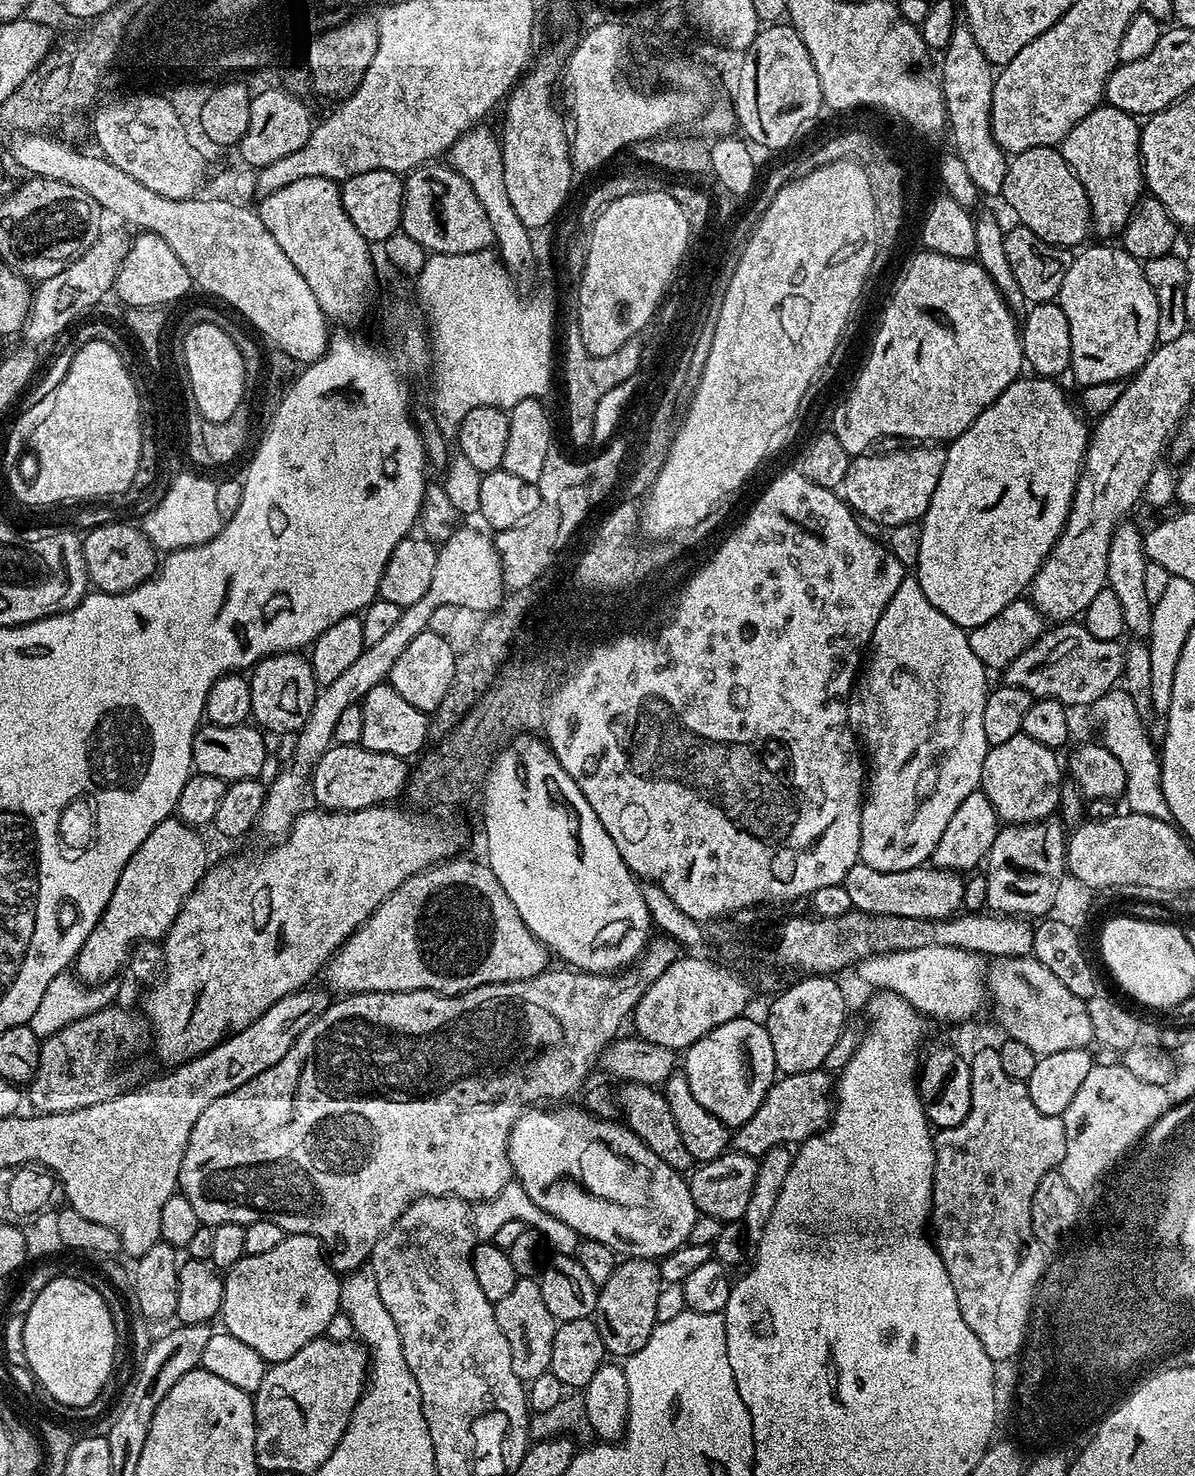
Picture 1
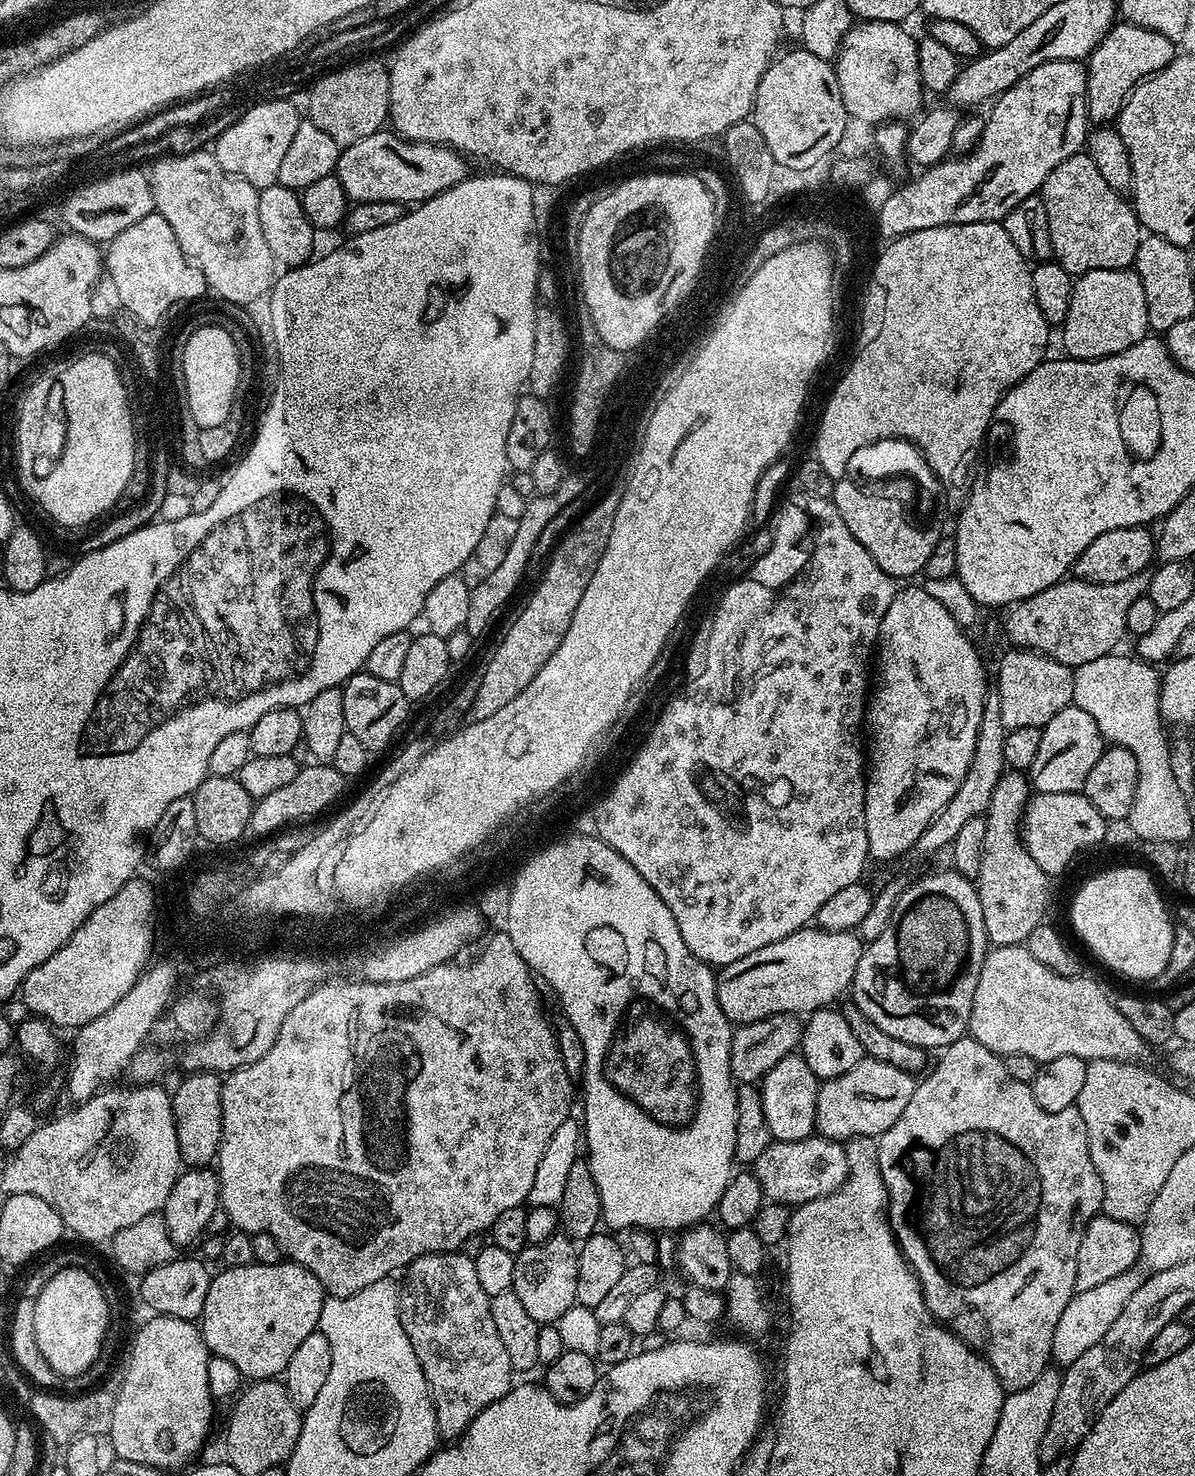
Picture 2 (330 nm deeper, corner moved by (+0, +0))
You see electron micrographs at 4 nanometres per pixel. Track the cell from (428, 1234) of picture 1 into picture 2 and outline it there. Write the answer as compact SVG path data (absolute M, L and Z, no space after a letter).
M460 1250L431 1252L407 1265L404 1274L404 1285L401 1283L398 1288L402 1330L406 1330L406 1338L410 1338L414 1354L418 1354L432 1408L436 1411L436 1427L441 1433L449 1432L452 1438L456 1438L479 1412L498 1402L514 1387L510 1354L506 1354L506 1346L502 1346L502 1338L498 1338L488 1305L490 1298L478 1283L478 1270L473 1257L464 1255Z

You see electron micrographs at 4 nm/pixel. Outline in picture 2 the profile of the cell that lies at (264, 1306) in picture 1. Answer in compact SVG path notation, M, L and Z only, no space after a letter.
M249 1262L225 1267L212 1276L198 1327L211 1355L234 1362L249 1381L270 1380L286 1370L306 1334L319 1329L325 1299L322 1282L301 1264Z

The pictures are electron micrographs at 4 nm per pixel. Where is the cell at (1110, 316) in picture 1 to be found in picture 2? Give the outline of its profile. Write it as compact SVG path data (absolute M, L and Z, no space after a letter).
M1132 268L1090 270L1075 277L1070 298L1070 310L1062 325L1064 348L1074 360L1100 360L1103 356L1116 356L1149 335L1146 290L1142 290L1140 275Z

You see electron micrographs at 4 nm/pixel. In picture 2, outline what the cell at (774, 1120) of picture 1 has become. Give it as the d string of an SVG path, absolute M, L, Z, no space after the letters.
M865 1056L846 1074L838 1078L830 1078L819 1085L816 1094L816 1127L815 1131L827 1140L847 1142L853 1138L878 1138L902 1115L902 1110L910 1103L918 1083L915 1075L909 1074L903 1068L875 1060L873 1056Z

